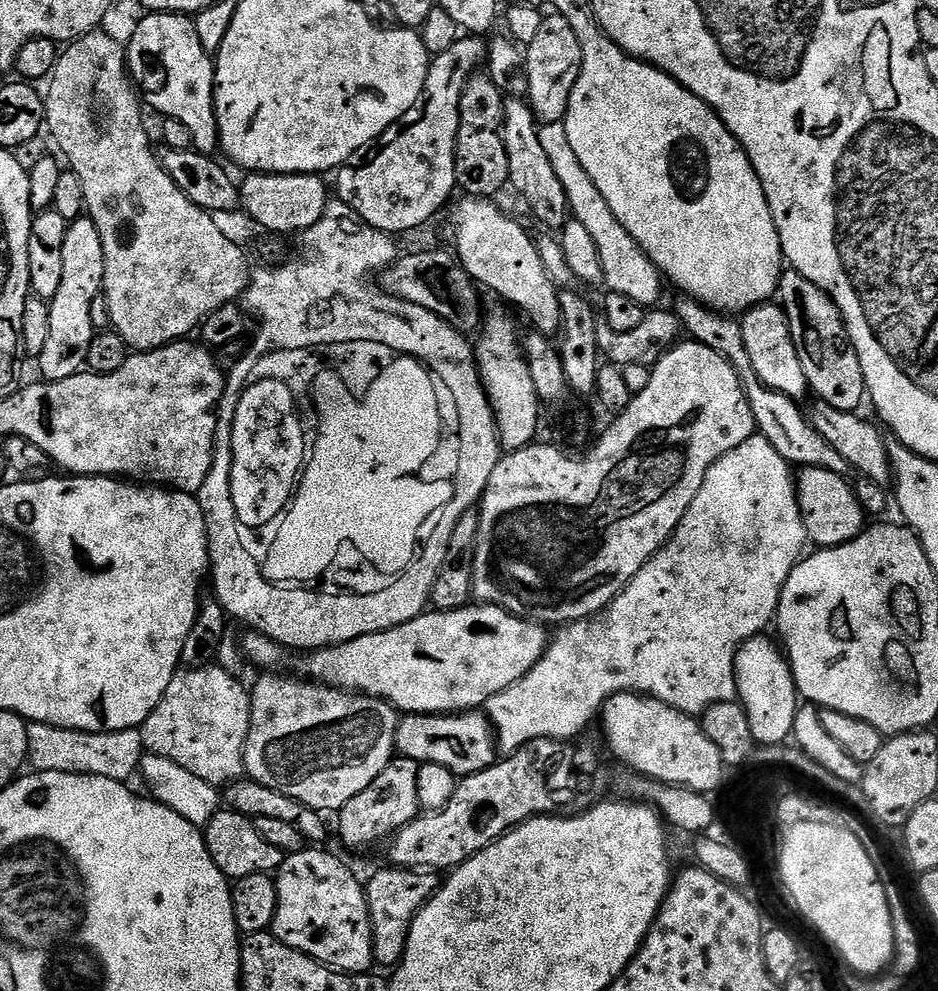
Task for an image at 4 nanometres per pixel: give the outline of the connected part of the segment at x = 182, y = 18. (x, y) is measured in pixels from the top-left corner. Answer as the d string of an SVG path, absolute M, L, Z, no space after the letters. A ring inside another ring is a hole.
M148 12L134 33L134 41L127 45L126 63L133 85L143 93L143 103L161 112L161 117L182 122L182 126L190 130L195 151L212 154L220 148L220 131L216 125L214 60L209 52L202 50L198 30L187 15Z

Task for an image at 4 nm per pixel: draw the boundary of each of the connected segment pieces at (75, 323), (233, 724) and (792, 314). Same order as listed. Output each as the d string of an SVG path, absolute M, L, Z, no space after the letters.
M91 218L73 220L66 230L66 242L62 242L62 282L58 294L50 301L50 335L46 347L38 357L40 372L45 381L65 380L85 371L90 354L90 342L94 335L90 322L90 306L94 298L102 295L106 258L102 250L102 234Z
M217 664L179 669L162 702L140 727L145 751L168 758L219 788L241 779L252 705L251 693L242 683Z
M788 270L780 277L780 287L778 289L778 300L782 305L784 313L790 322L790 334L794 338L794 346L798 350L798 358L802 362L802 370L808 379L809 389L819 399L825 400L834 410L843 412L856 412L859 404L866 400L866 389L864 387L864 375L862 366L858 362L858 354L848 337L848 327L844 324L844 319L840 317L840 312L836 308L833 300L827 296L822 289L814 286L806 278L802 278L797 272Z

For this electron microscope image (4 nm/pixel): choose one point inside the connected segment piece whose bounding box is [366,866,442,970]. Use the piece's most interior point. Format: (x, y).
(396, 895)

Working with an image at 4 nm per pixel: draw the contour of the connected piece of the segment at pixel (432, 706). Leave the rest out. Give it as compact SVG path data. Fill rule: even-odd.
M479 602L469 603L466 608L459 608L453 612L438 612L435 610L425 611L424 615L414 618L410 622L406 622L402 626L394 626L385 632L378 634L366 634L362 638L354 638L345 644L336 644L333 648L322 648L312 650L307 653L308 656L301 662L300 668L307 679L318 683L327 684L329 688L342 688L350 692L357 693L362 696L376 696L379 700L385 700L387 704L391 704L393 708L404 714L415 714L417 716L434 716L437 714L455 714L458 712L471 712L480 710L487 705L490 698L494 698L494 694L498 694L502 690L506 690L510 686L514 686L520 679L525 676L530 669L534 667L540 659L544 657L544 652L548 649L550 636L545 625L538 624L534 620L525 620L522 616L514 616L505 608L500 608L496 604L482 604Z

